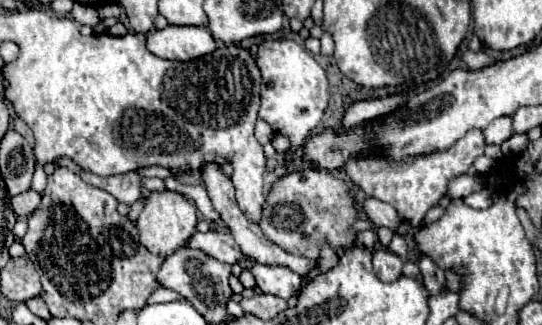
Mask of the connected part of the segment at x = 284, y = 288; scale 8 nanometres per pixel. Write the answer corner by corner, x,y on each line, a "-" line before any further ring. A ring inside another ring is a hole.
254,262
250,272
256,278
256,286
264,294
274,294
288,300
294,292
300,290
300,276
286,266
264,266

